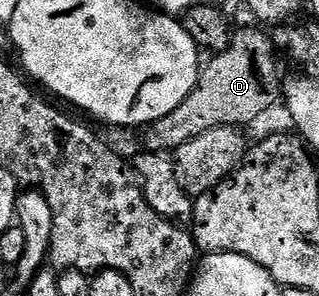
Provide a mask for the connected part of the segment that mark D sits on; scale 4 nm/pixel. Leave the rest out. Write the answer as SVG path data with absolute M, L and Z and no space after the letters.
M237 29L227 51L212 54L202 64L195 87L171 115L159 119L144 132L144 148L151 153L172 154L183 143L226 127L246 127L257 121L283 97L283 72L277 66L277 49L266 30Z

